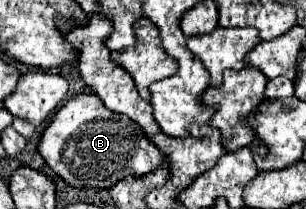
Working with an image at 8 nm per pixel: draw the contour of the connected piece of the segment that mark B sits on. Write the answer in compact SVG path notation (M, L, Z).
M92 92L72 96L44 130L38 150L50 168L76 188L112 188L126 176L144 176L154 168L168 168L170 158L130 120L110 112Z

